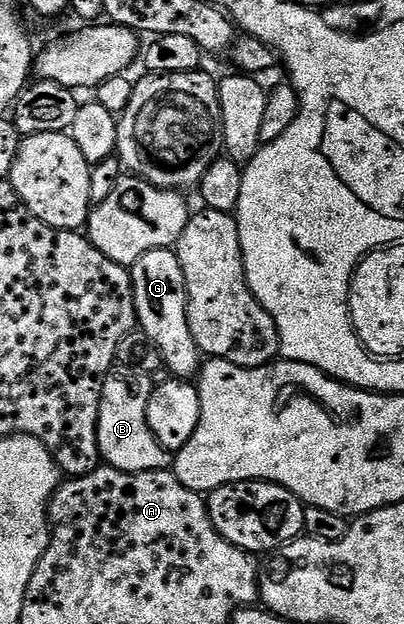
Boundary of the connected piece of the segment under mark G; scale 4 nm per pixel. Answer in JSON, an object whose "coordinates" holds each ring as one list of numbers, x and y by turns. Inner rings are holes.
{"coordinates":[[172,248,147,251,147,255,143,255,133,264,131,272,140,332,146,333,151,343,159,347,165,360,165,369,174,378,196,378,203,364,203,354,191,335,187,319,189,300,185,298,183,267,179,267,176,252]]}

